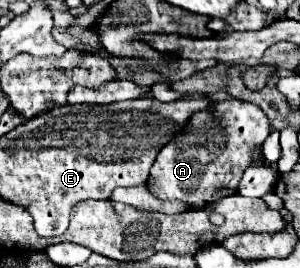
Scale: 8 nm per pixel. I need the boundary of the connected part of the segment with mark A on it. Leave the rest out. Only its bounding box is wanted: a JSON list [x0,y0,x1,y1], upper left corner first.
[147,99,271,211]

